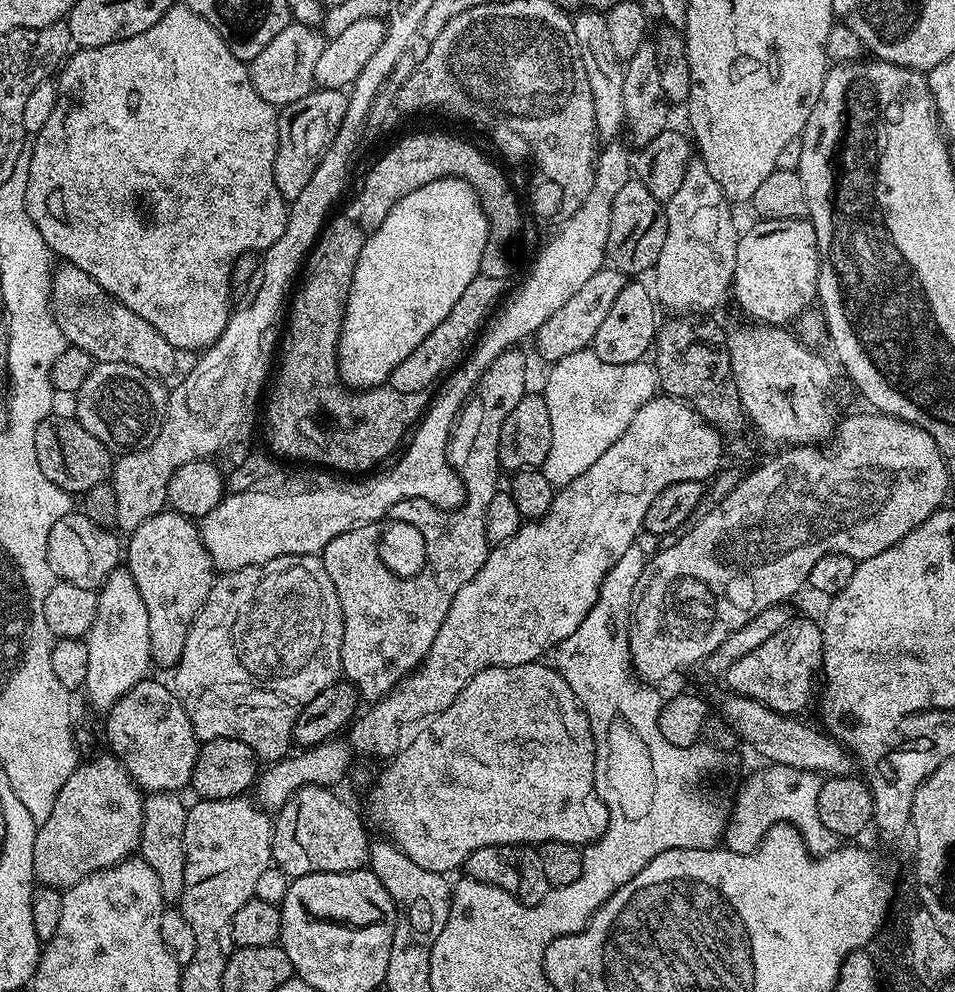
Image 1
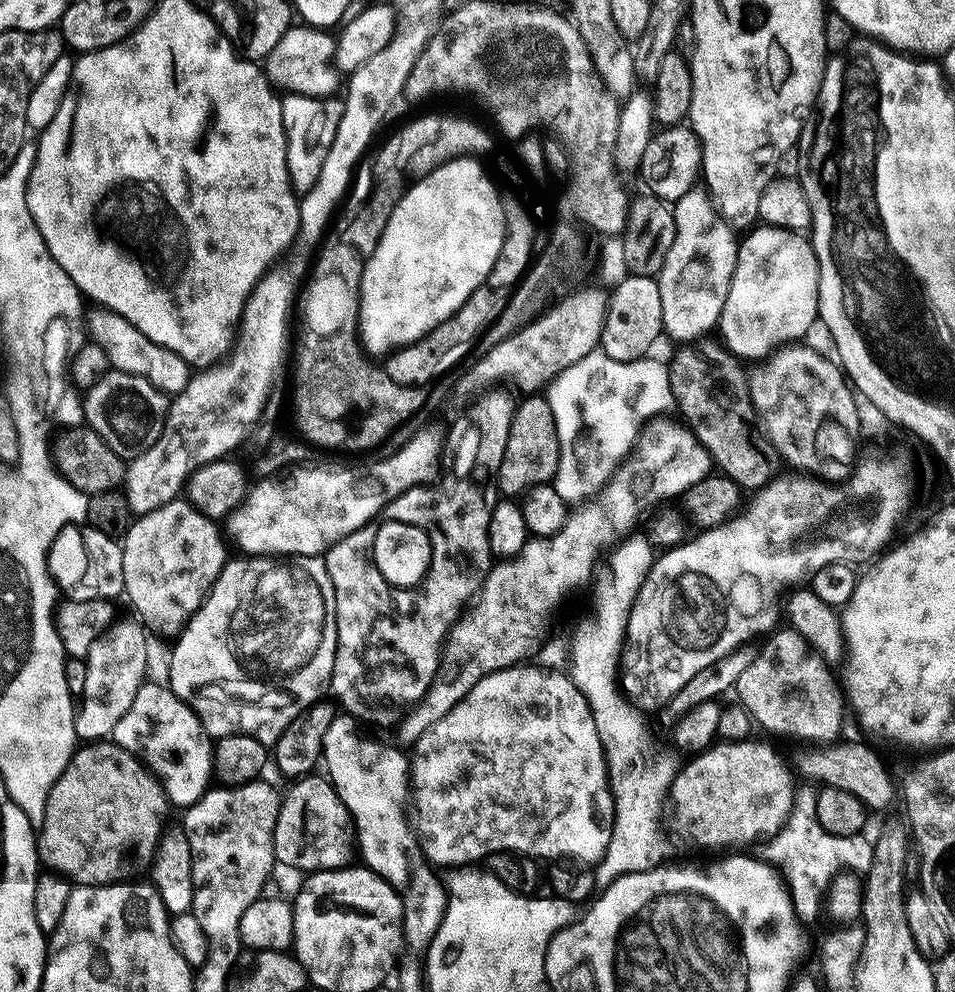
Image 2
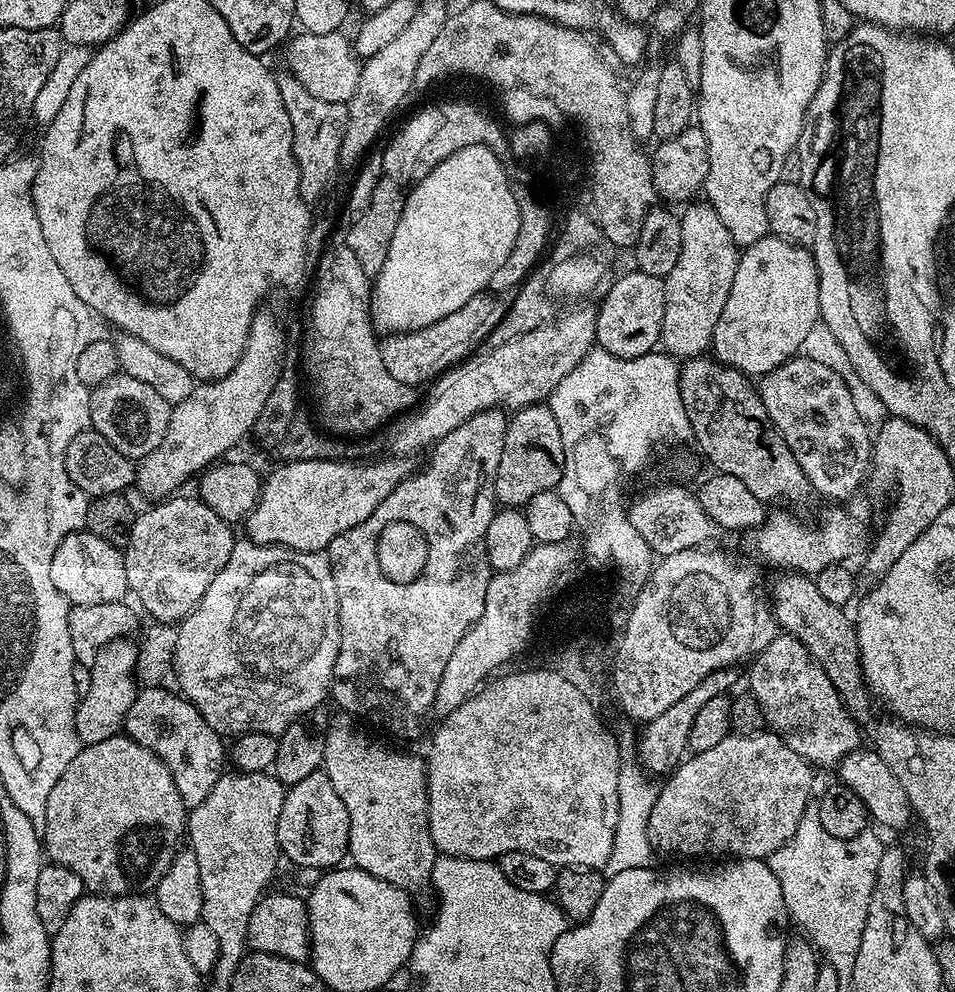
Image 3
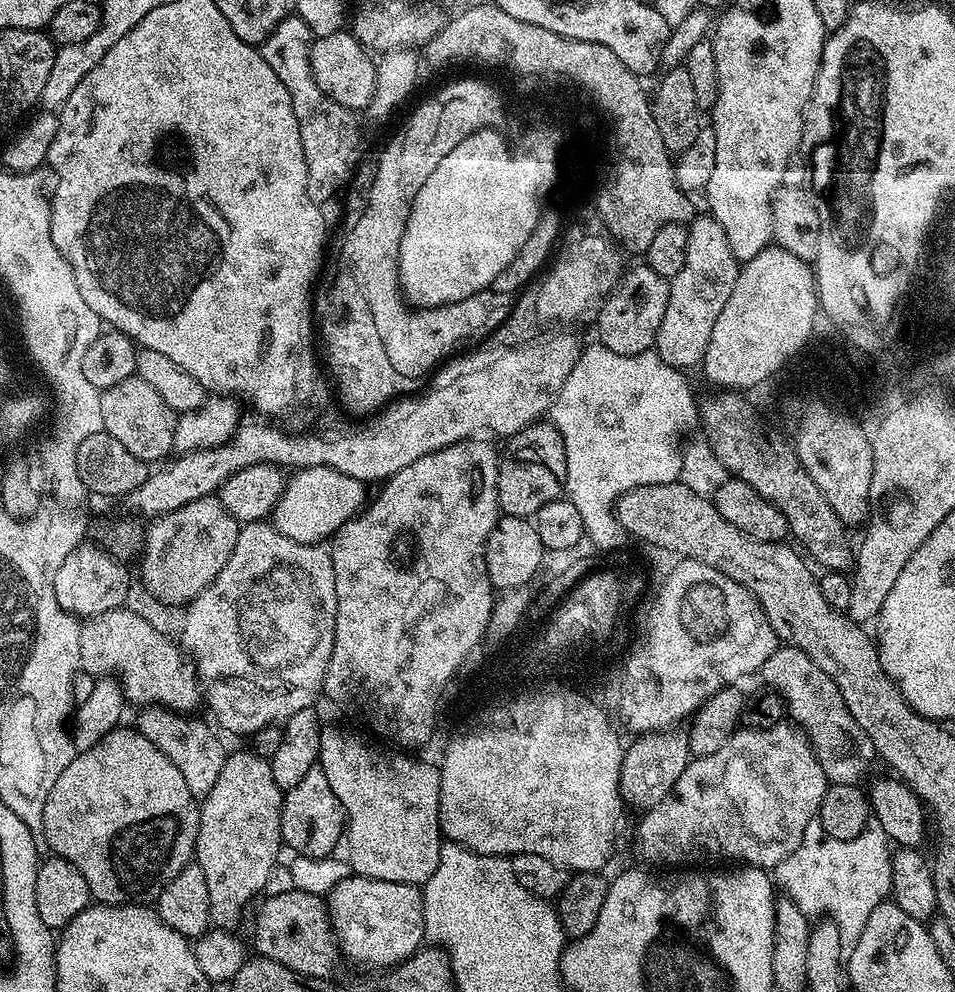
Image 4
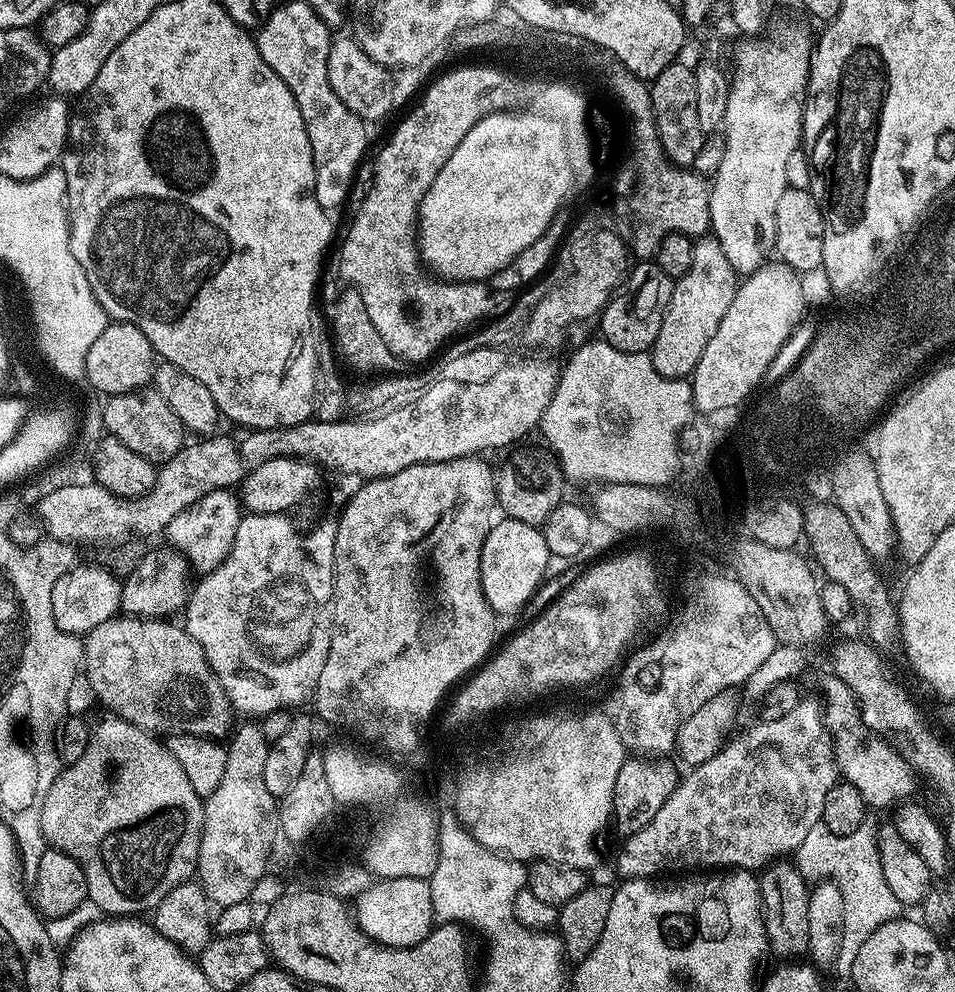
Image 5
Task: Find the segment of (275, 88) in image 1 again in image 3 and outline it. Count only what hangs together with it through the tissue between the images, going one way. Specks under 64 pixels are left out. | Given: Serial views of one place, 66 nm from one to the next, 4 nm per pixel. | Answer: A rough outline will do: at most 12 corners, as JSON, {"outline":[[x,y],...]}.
{"outline":[[343,31],[300,32],[289,73],[314,98],[347,103],[362,62]]}

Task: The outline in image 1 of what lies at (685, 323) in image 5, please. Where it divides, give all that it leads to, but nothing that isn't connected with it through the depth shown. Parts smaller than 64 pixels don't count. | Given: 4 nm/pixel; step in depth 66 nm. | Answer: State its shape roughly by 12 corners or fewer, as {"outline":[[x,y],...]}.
{"outline":[[704,161],[666,201],[654,269],[666,307],[704,314],[729,295],[740,245]]}

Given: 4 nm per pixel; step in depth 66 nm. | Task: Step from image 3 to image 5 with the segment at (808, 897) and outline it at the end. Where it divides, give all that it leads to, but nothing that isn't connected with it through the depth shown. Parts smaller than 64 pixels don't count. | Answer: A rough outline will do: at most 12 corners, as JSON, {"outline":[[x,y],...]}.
{"outline":[[877,821],[854,834],[821,822],[794,867],[842,892],[840,959],[902,912],[882,878]]}

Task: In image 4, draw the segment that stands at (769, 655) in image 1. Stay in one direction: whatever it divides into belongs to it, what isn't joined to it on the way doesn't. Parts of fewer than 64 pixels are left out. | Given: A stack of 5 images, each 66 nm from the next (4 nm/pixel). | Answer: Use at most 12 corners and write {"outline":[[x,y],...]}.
{"outline":[[802,650],[762,667],[834,784],[877,759],[838,686]]}

